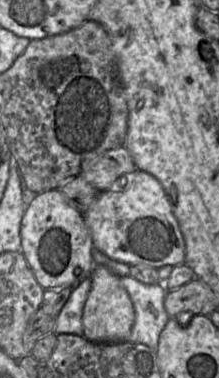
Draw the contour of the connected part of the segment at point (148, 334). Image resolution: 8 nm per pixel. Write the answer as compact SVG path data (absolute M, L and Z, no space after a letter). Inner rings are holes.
M130 275L120 277L135 312L135 320L127 341L157 349L159 336L169 316L164 308L167 289L164 283L145 284Z

